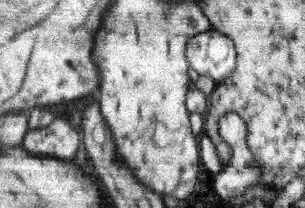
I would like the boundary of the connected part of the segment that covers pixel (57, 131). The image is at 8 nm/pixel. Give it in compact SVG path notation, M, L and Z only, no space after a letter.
M55 119L38 129L28 129L23 146L31 154L55 154L55 158L73 158L82 146L77 130L67 120Z

